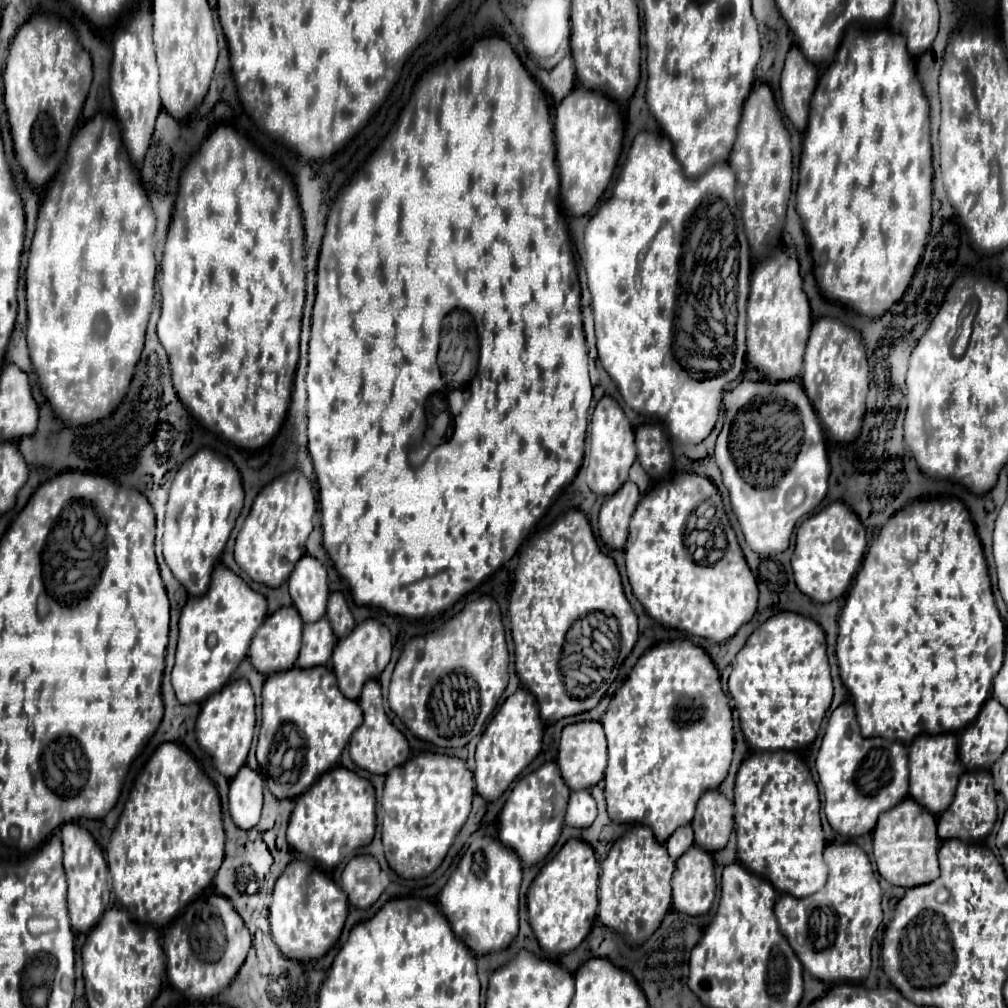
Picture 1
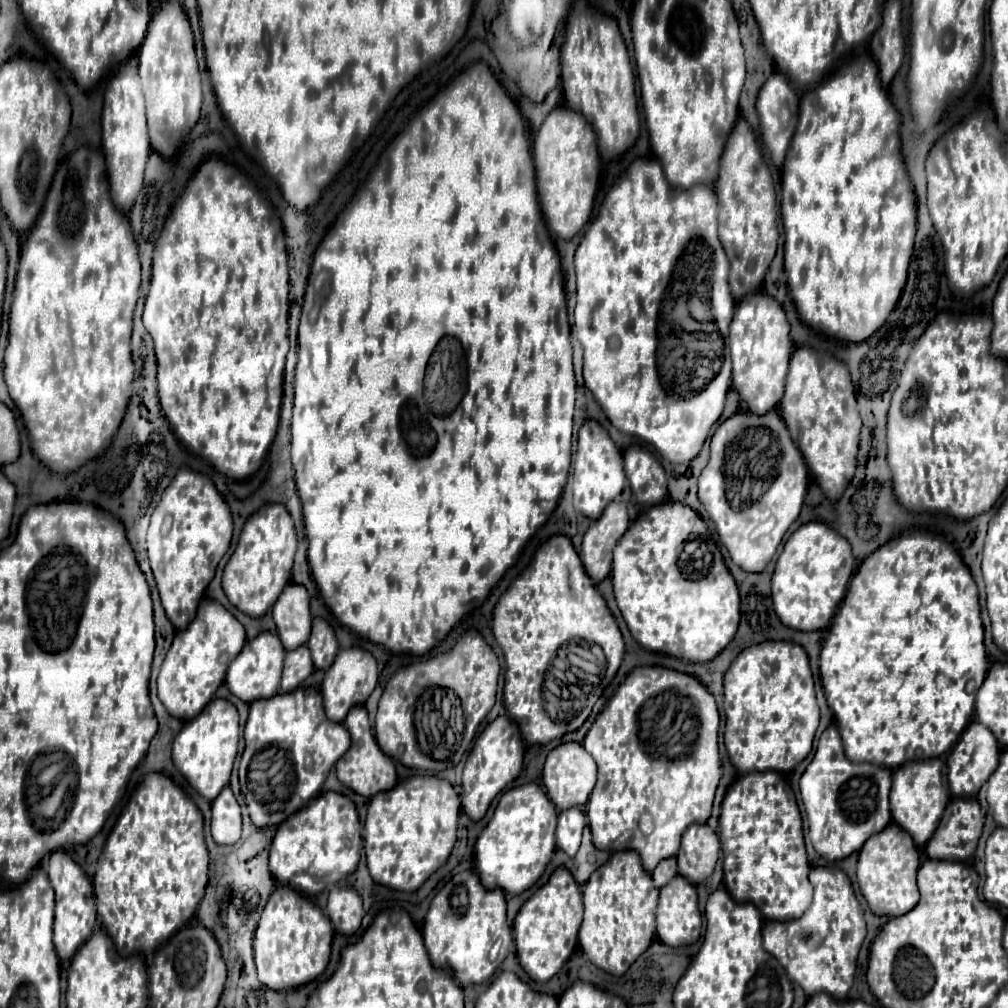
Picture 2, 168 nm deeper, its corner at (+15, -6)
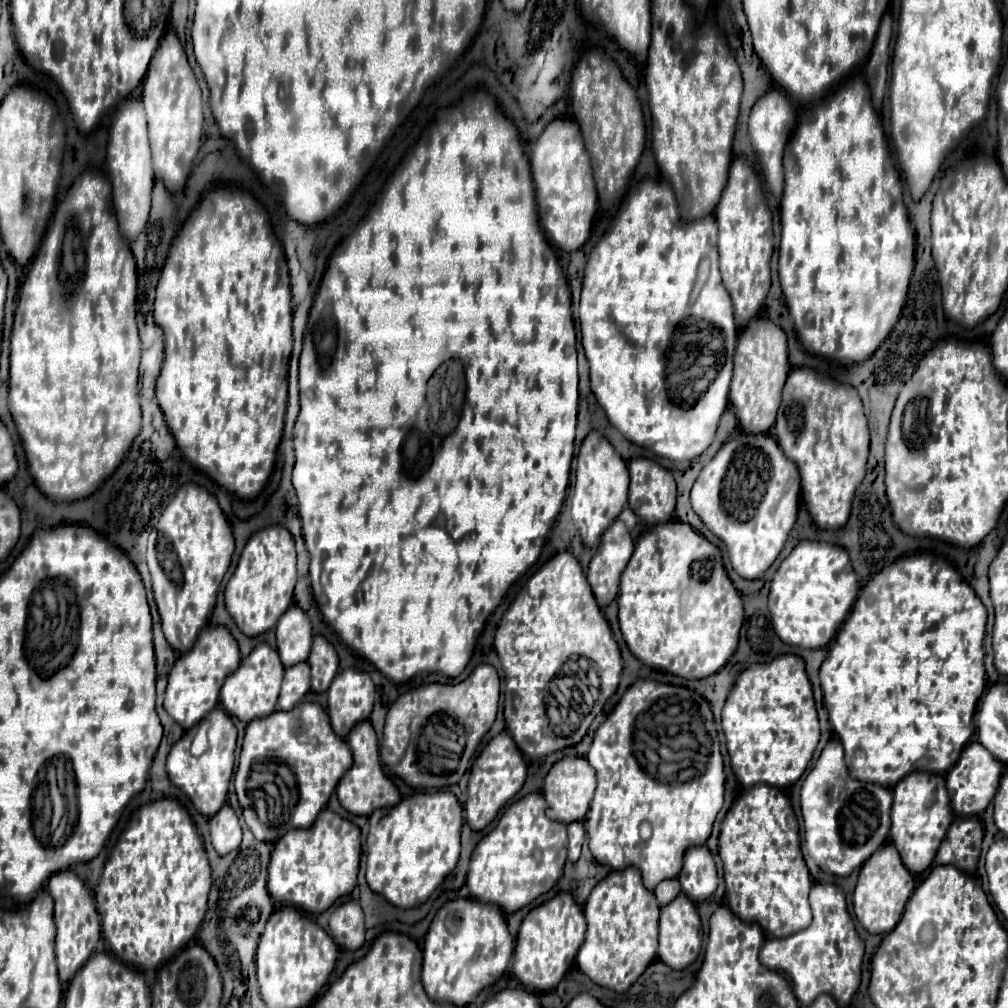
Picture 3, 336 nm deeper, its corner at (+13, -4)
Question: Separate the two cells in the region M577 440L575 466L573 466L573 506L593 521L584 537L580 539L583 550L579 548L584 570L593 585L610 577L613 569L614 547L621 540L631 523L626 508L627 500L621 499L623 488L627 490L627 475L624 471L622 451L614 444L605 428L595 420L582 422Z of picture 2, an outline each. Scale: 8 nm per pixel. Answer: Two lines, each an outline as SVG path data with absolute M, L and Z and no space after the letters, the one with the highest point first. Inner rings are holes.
M595 420L582 422L577 440L575 466L573 466L573 506L594 522L603 514L605 507L623 496L623 488L627 490L627 475L624 471L622 451L614 444L605 428Z
M625 499L610 502L600 518L594 520L584 533L584 537L580 539L580 543L583 543L583 550L579 548L580 559L595 586L610 577L614 547L622 535L625 535L631 523L626 505Z

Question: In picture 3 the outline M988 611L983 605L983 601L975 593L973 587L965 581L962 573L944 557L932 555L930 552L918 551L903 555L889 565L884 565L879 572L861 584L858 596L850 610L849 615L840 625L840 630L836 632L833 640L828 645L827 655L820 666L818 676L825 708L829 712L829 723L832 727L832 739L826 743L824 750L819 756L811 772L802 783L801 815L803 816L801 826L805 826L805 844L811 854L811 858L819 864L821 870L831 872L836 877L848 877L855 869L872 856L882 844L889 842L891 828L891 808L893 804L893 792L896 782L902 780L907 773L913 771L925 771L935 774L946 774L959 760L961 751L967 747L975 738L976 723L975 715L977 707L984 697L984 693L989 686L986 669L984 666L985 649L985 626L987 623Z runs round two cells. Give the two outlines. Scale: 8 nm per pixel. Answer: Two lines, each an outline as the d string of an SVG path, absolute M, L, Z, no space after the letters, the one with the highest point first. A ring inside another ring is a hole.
M918 551L903 555L892 561L891 564L884 565L879 572L874 573L872 577L861 584L861 589L858 591L858 596L852 604L849 615L843 625L840 625L840 630L836 632L827 647L826 658L818 672L825 708L829 712L831 732L843 745L845 762L852 777L855 777L856 780L875 782L892 789L895 783L902 780L907 773L925 771L944 775L955 765L961 751L967 747L967 743L975 738L977 707L989 686L984 666L987 616L988 611L983 605L983 601L979 599L974 588L965 581L962 573L952 567L944 557L932 555L930 552Z
M838 738L829 739L818 759L800 791L805 844L821 870L836 877L848 877L882 844L889 842L893 792L881 784L852 777Z

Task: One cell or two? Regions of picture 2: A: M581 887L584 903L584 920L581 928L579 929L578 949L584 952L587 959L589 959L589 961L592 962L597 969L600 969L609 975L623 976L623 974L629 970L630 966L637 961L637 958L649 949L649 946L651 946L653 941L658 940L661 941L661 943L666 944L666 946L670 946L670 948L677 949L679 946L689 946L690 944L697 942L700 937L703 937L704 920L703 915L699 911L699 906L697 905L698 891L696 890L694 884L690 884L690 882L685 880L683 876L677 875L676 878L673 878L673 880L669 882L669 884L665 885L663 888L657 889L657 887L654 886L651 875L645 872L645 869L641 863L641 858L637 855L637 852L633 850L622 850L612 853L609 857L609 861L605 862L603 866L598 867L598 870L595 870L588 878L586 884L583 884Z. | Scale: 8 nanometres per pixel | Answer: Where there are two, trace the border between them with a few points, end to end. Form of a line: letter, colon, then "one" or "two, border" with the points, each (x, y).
A: two, border (660, 889), (655, 908), (655, 937), (657, 939)

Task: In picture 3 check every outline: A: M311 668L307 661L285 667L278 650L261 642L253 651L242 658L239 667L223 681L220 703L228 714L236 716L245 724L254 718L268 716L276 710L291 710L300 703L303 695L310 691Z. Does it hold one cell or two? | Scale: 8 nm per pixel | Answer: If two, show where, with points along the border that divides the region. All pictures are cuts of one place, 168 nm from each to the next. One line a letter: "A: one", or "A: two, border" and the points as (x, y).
A: two, border (285, 667), (280, 688), (276, 709)

